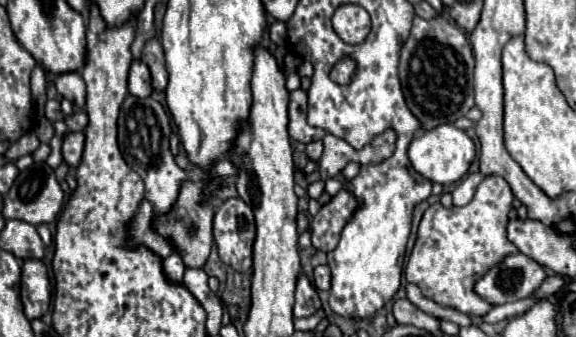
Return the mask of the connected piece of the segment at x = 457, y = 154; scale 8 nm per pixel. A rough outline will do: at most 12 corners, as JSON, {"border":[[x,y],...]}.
{"border":[[455,125],[411,141],[413,171],[451,185],[467,173],[475,145]]}

